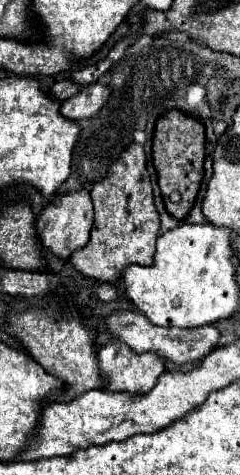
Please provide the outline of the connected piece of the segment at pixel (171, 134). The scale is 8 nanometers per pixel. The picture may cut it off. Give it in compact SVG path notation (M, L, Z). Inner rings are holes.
M174 110L156 122L152 158L158 172L158 184L162 190L166 210L178 222L182 222L190 214L196 202L204 178L204 150L206 150L206 134L204 124L198 118Z

